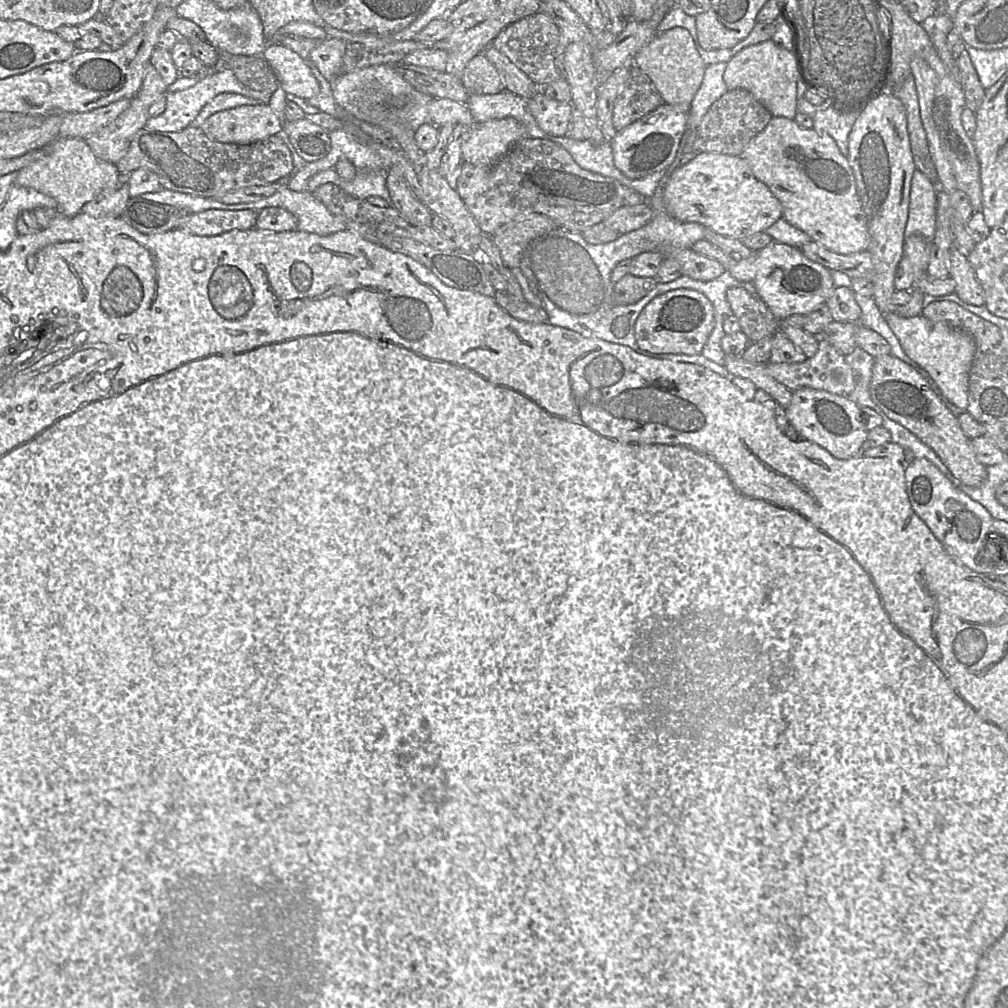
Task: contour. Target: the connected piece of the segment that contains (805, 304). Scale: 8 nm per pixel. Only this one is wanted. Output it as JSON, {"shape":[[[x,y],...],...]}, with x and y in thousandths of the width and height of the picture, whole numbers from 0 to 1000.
{"shape":[[[700,238],[689,240],[686,247],[713,259],[737,284],[745,286],[772,317],[778,317],[787,312],[798,313],[804,311],[819,300],[827,286],[822,267],[802,257],[792,245],[768,238],[747,250],[744,255],[733,259],[724,256],[713,245]]]}

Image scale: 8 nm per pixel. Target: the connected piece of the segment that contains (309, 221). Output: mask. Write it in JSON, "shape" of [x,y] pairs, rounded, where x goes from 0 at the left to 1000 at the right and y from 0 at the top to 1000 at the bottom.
{"shape":[[[279,185],[265,196],[233,204],[236,204],[236,208],[249,207],[255,210],[265,205],[281,206],[294,215],[296,228],[315,233],[326,233],[343,227],[310,191],[293,190],[285,185]]]}

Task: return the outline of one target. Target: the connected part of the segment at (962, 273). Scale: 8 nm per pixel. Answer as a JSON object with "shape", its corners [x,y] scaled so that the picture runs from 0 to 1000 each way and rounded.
{"shape":[[[946,244],[942,247],[941,275],[946,277],[948,281],[946,291],[953,298],[967,304],[977,302],[977,291],[966,266],[959,259],[958,254],[954,253]]]}

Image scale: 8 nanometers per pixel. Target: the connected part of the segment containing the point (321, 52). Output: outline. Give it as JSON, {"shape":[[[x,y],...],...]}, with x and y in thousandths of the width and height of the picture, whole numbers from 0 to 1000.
{"shape":[[[323,37],[309,51],[305,61],[329,82],[339,72],[341,52],[342,41],[338,38]]]}

